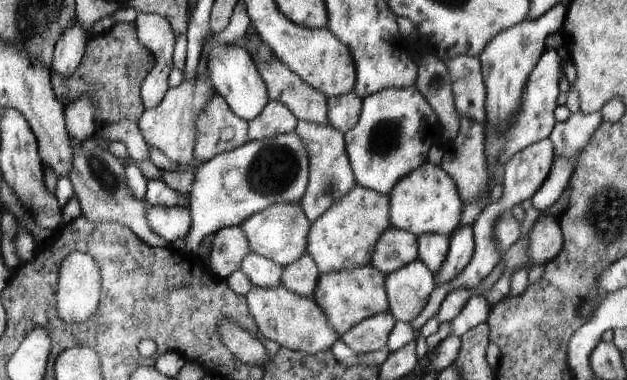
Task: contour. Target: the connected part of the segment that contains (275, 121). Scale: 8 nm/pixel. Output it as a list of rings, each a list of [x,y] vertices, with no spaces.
[[[268,101],[262,114],[258,114],[258,118],[248,122],[246,143],[276,136],[276,134],[291,133],[296,128],[296,124],[298,124],[298,119],[289,108],[286,108],[285,104]]]

